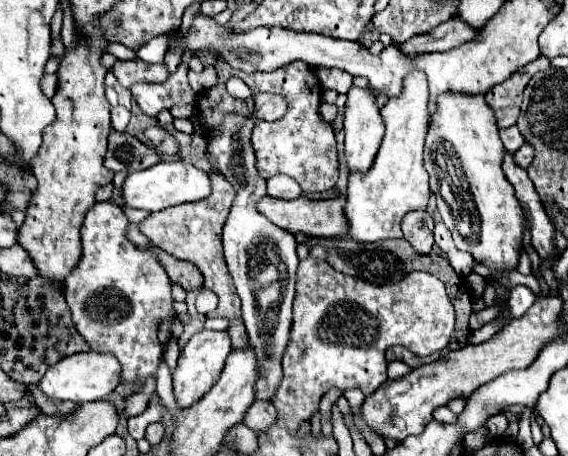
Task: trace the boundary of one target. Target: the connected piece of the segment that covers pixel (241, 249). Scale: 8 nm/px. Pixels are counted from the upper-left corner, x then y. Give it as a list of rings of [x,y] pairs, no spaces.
[[[225,114],[221,124],[215,128],[217,134],[211,134],[211,138],[207,138],[207,152],[215,158],[217,162],[217,172],[233,184],[237,196],[233,200],[231,212],[227,216],[225,228],[223,228],[223,248],[225,248],[225,260],[227,260],[227,268],[229,274],[235,280],[237,286],[237,294],[241,298],[241,310],[243,310],[243,320],[245,320],[245,328],[249,334],[249,342],[257,354],[257,382],[255,382],[255,398],[257,400],[267,400],[271,402],[281,380],[283,380],[283,370],[281,370],[281,356],[285,352],[287,346],[287,338],[289,338],[289,330],[291,330],[291,302],[295,298],[295,270],[299,264],[297,258],[297,242],[293,238],[291,232],[275,226],[273,222],[269,222],[263,214],[257,212],[257,200],[261,200],[265,196],[265,180],[257,174],[255,168],[255,152],[251,148],[251,130],[255,126],[253,118],[245,118],[241,114]]]

